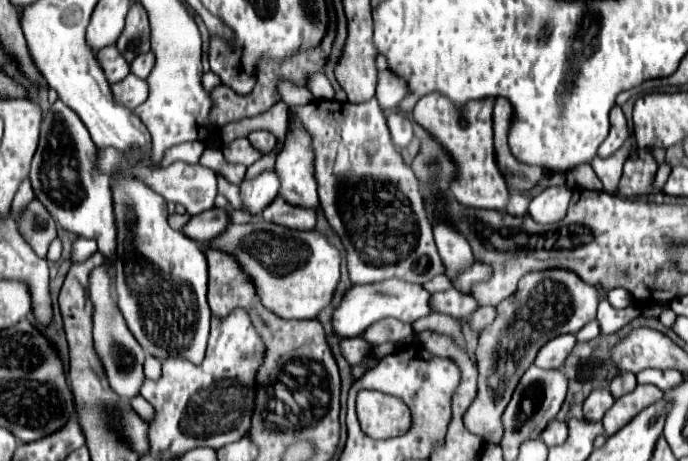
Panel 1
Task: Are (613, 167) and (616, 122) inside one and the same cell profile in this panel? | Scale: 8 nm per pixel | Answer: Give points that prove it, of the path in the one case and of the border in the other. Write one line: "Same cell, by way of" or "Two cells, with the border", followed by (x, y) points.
Two cells, with the border (597, 156), (602, 158), (609, 158), (614, 156), (616, 152), (619, 152), (622, 148), (624, 148), (625, 143), (628, 142), (632, 134)

